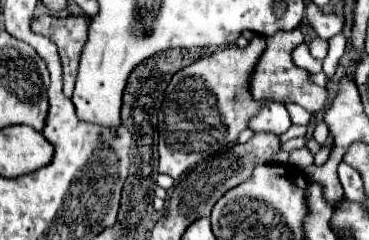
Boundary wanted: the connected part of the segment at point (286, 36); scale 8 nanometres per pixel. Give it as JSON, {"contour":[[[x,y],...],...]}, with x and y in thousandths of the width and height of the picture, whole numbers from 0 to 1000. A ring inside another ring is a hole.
{"contour":[[[816,113],[794,129],[751,129],[724,163],[724,196],[707,221],[702,254],[686,279],[686,313],[675,329],[675,388],[686,413],[729,413],[729,421],[756,421],[756,429],[805,429],[837,471],[859,471],[881,454],[886,429],[886,371],[864,363],[837,338],[837,304],[816,279],[805,279],[789,246],[789,221],[805,188],[821,179],[821,138]]]}

